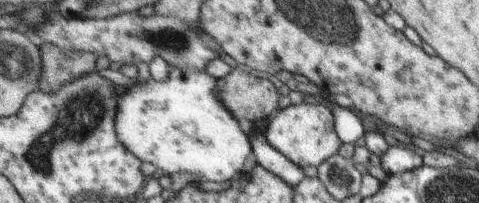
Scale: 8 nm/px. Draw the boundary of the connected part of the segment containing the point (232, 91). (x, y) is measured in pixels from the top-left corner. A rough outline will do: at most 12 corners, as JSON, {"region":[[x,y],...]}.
{"region":[[238,66],[216,79],[222,106],[242,124],[266,120],[280,96]]}

